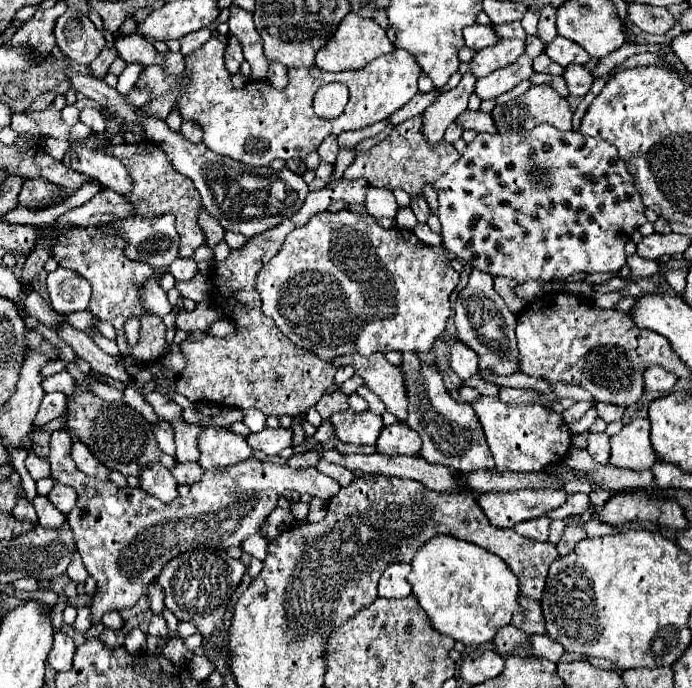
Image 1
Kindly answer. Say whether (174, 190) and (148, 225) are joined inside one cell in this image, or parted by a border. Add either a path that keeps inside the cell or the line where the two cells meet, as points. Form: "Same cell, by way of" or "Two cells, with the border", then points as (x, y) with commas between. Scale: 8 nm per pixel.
Two cells, with the border (136, 215), (143, 217), (150, 215), (158, 216), (161, 214), (173, 214), (173, 216), (175, 216), (176, 218), (176, 229), (180, 236), (180, 257)

